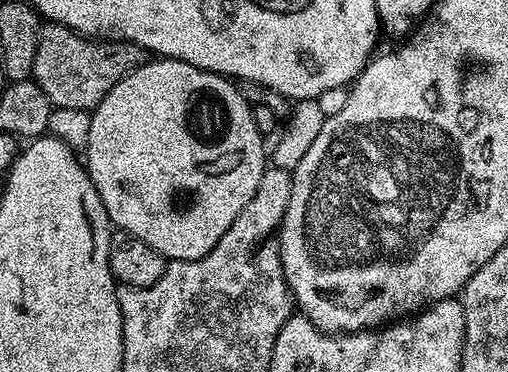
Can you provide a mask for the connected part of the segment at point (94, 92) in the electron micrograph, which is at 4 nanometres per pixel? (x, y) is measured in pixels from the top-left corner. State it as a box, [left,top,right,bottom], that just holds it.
[32,21,143,111]

